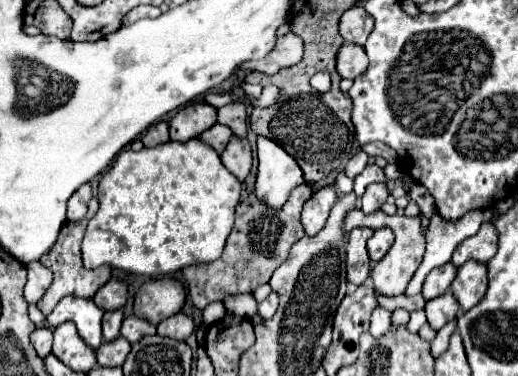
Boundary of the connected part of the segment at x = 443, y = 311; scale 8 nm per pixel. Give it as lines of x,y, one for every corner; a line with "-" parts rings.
443,293
441,297
437,299
431,299
427,305
425,305
425,315
427,315
427,323
439,331
447,321
455,319
457,317
457,311
459,311
459,303
457,299
453,297
453,293

